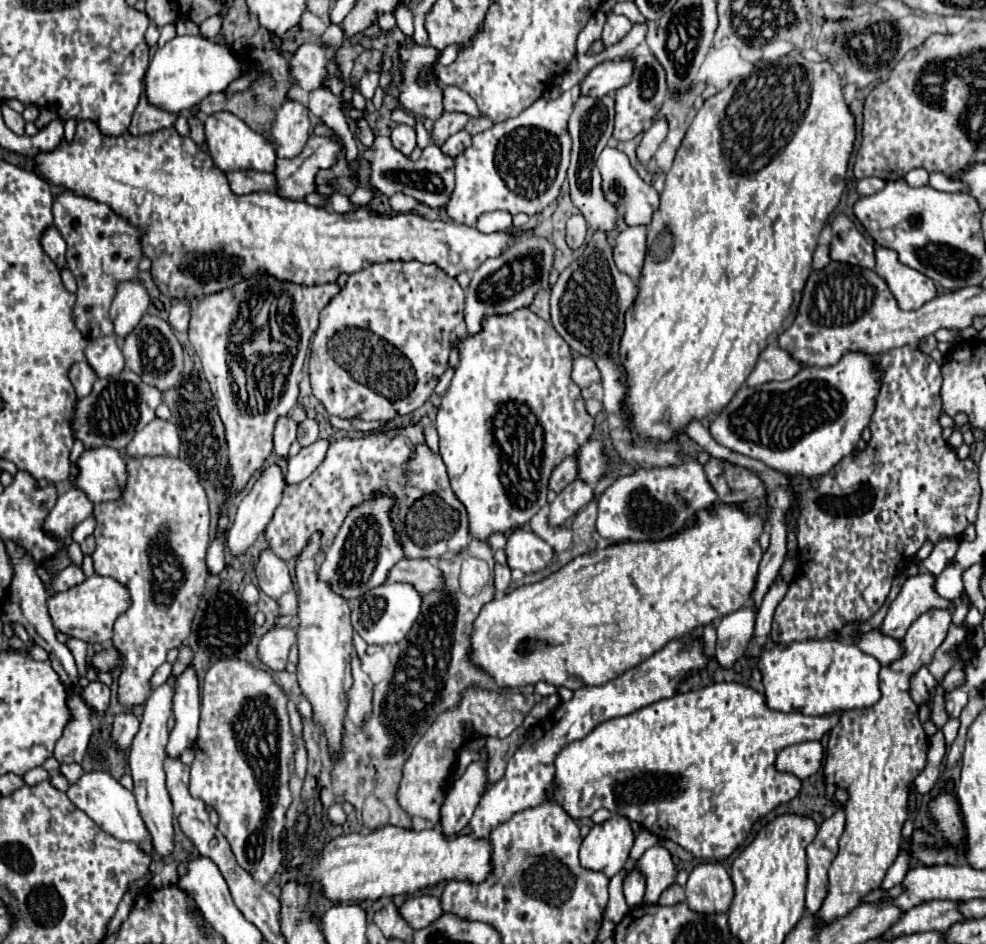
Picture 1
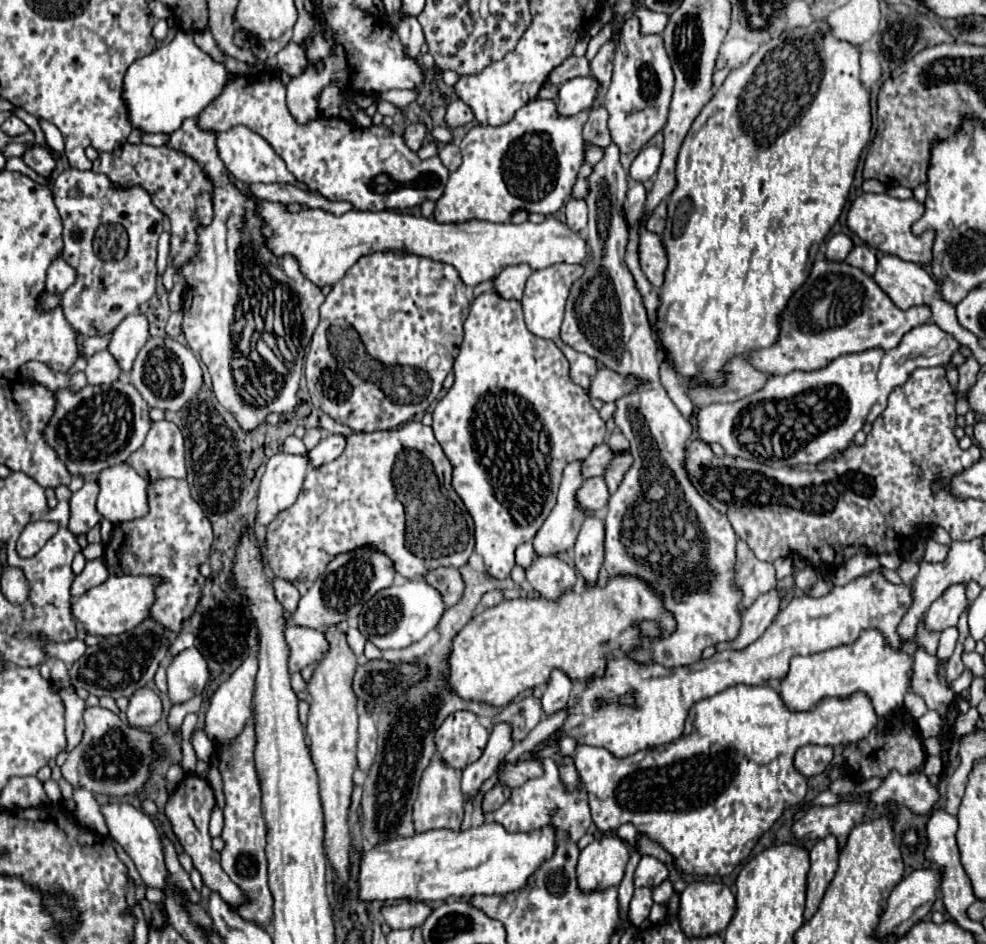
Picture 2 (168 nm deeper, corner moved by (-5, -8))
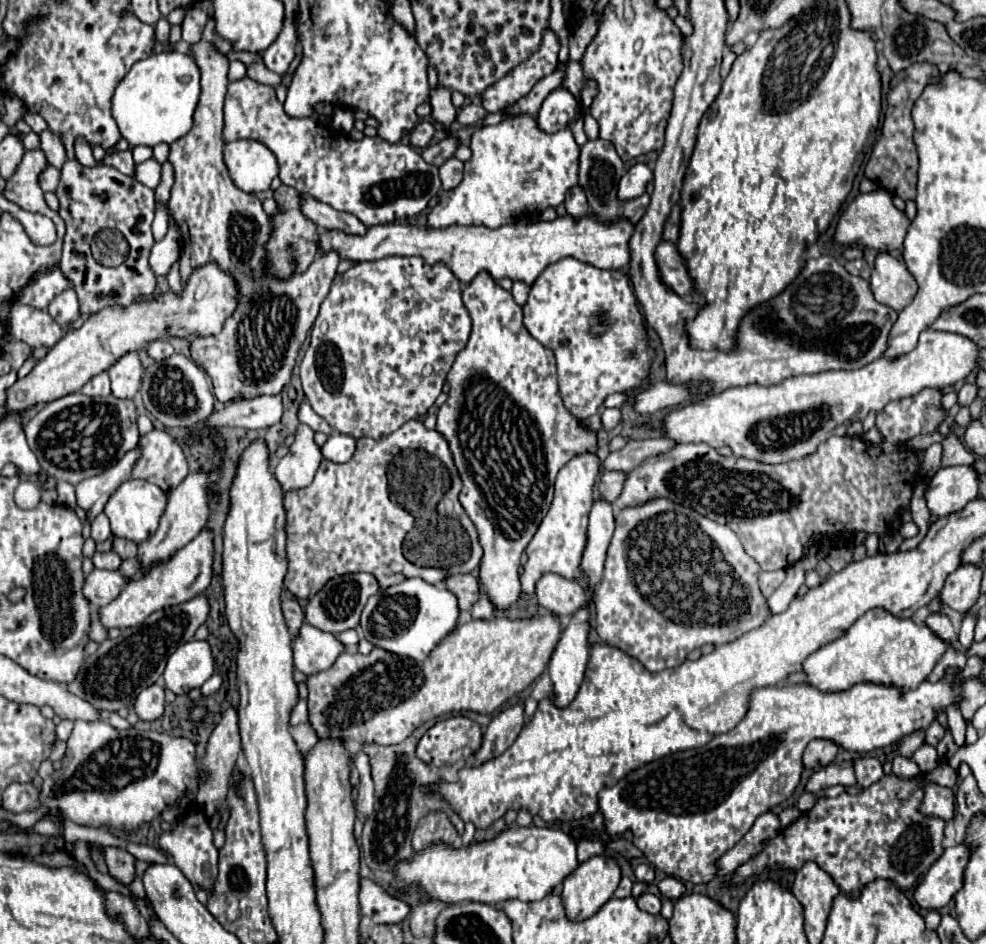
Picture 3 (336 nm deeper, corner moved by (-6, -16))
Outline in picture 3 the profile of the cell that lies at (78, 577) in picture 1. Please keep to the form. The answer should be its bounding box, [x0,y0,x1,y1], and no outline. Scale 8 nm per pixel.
[84,562,140,608]

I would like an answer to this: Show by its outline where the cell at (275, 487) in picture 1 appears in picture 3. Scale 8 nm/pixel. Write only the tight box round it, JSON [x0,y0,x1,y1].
[274,424,322,494]

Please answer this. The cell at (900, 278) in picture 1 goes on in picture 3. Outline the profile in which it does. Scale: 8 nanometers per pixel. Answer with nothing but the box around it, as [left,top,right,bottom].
[870,254,918,312]

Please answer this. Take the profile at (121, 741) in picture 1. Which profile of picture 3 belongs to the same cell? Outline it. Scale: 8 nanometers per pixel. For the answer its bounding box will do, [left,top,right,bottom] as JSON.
[134,684,164,722]

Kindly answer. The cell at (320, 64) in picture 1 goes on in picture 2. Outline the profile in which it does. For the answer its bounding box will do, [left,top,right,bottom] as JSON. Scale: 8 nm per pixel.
[277,42,307,76]

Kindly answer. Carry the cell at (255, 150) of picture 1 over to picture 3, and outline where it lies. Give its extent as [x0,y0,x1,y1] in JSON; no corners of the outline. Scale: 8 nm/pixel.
[224,140,278,194]

